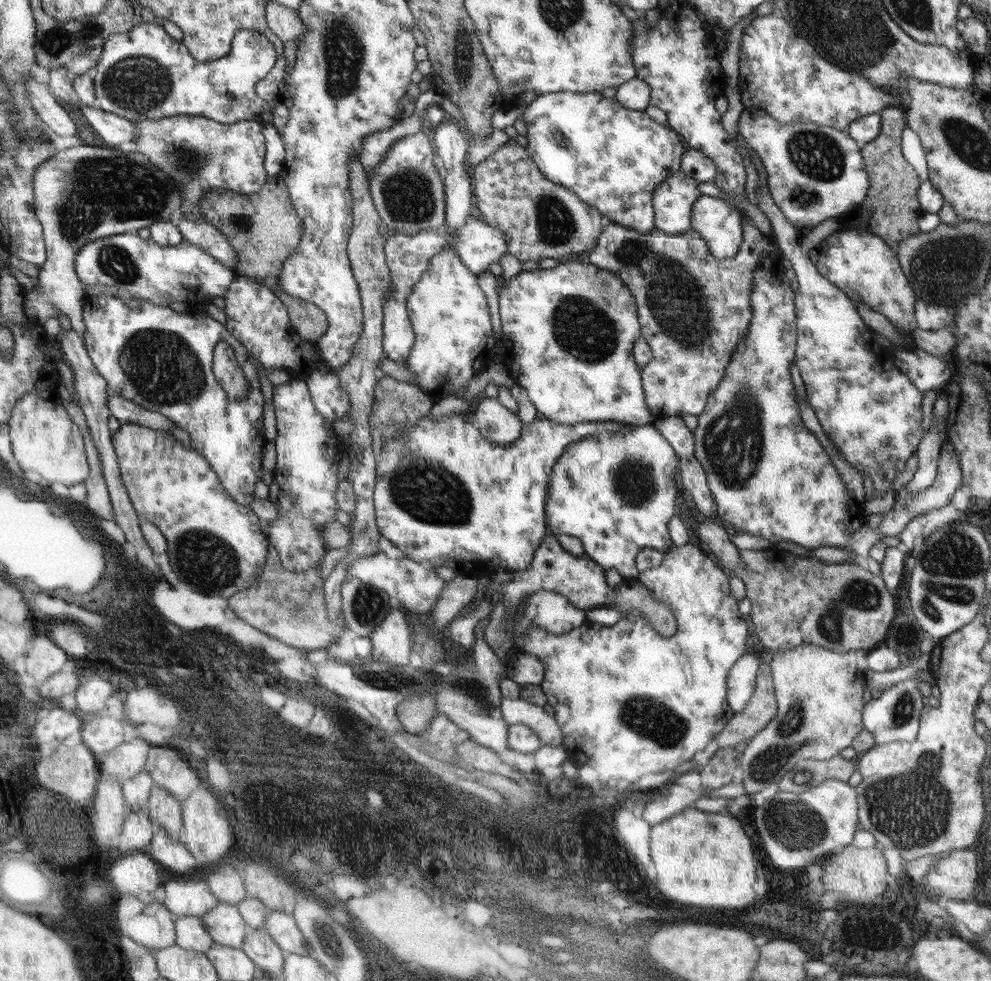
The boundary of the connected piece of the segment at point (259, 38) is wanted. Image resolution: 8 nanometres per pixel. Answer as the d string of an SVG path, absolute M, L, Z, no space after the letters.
M155 20L148 23L143 22L138 24L136 27L131 28L130 31L124 33L116 33L115 35L110 35L106 42L103 44L103 52L99 58L99 64L94 69L95 77L95 94L99 110L104 112L116 114L125 118L126 120L132 122L142 122L143 120L160 120L161 118L168 118L170 116L178 115L192 115L192 116L205 116L210 117L212 120L220 121L222 124L234 124L239 123L243 120L256 120L256 122L268 122L274 118L274 108L270 107L268 103L264 100L261 100L258 96L258 93L255 91L256 84L259 84L261 81L266 79L274 65L278 61L278 52L275 50L275 45L272 44L272 41L268 40L261 32L258 31L247 31L247 32L238 32L234 39L231 42L230 53L218 60L214 60L212 63L200 63L196 60L195 57L191 55L191 51L187 48L182 41L176 41L172 39L164 27L162 27Z

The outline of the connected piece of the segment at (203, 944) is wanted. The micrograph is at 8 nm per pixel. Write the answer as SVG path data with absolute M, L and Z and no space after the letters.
M200 916L176 917L175 931L175 944L194 952L205 953L214 943Z

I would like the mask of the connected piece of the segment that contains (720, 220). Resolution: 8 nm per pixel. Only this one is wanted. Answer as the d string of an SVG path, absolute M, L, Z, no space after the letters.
M700 195L692 208L691 228L697 230L707 244L708 252L718 260L734 258L743 244L743 216L732 205L713 196Z

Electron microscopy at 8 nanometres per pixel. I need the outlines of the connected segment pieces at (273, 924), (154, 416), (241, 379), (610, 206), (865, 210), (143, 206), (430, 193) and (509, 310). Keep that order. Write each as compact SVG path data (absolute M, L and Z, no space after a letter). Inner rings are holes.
M272 909L266 917L264 930L286 954L292 953L300 956L310 954L310 945L301 933L292 913Z
M114 393L107 394L107 405L114 418L117 418L121 424L138 424L146 428L172 431L175 424L163 414L143 409L135 401L128 400Z
M220 342L215 348L214 373L229 397L241 400L249 391L249 384L243 370L232 348L226 342Z
M548 93L541 95L536 101L526 106L522 113L526 128L528 129L528 134L526 134L528 144L526 144L525 148L528 149L531 159L538 165L540 172L543 172L544 176L548 177L548 180L555 181L556 184L563 185L564 188L575 192L576 196L579 196L584 204L596 209L603 216L605 222L622 224L626 228L642 233L654 230L654 210L652 210L654 202L652 201L652 194L655 194L657 187L660 187L665 180L679 172L679 168L682 166L683 152L687 150L683 138L674 129L660 124L659 121L652 120L652 117L648 116L646 112L634 111L624 105L620 105L615 99L604 98L601 93Z
M890 105L880 112L883 130L876 140L864 147L864 160L867 160L867 171L870 173L871 186L867 198L862 204L862 218L856 220L850 216L841 217L845 227L864 228L872 234L887 241L891 247L901 240L906 240L921 232L918 219L924 214L919 207L917 190L921 178L916 169L904 158L901 149L901 135L906 129L906 118L900 107ZM870 216L870 222L868 222Z
M76 146L64 151L55 152L47 162L37 168L33 176L35 191L35 212L43 225L43 236L47 245L47 262L42 264L38 273L37 287L26 292L23 297L23 311L27 318L35 318L44 325L51 316L65 314L71 322L71 329L82 336L85 331L83 307L86 303L86 293L83 283L75 271L75 258L80 248L93 240L107 236L135 233L142 228L159 222L170 222L173 211L182 205L181 192L171 178L144 153L130 150L112 150L98 146Z
M421 131L416 135L398 140L390 147L381 164L368 172L368 178L375 210L380 215L382 222L390 227L393 234L414 236L422 231L440 228L446 224L446 186L443 184L443 177L438 168L430 132Z
M584 258L567 259L551 269L524 270L513 276L508 281L508 286L503 287L499 294L499 313L501 318L502 346L506 350L504 354L504 366L516 383L527 390L531 403L536 406L538 412L542 412L550 421L560 424L576 424L591 422L617 421L625 424L644 426L651 424L656 419L652 416L651 409L647 407L646 394L643 392L642 368L636 364L634 347L636 340L642 335L642 324L638 315L638 305L635 303L635 295L624 284L623 280L606 268L598 268L596 265L586 262Z

